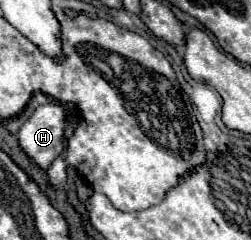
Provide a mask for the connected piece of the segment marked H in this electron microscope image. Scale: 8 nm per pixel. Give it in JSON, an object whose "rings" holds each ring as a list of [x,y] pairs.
{"rings":[[[48,102],[44,106],[38,106],[34,110],[34,114],[18,130],[18,144],[20,144],[20,148],[24,148],[26,156],[34,164],[48,170],[52,160],[56,156],[60,156],[64,150],[64,106],[58,102]]]}

